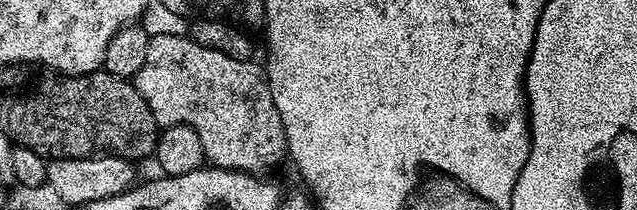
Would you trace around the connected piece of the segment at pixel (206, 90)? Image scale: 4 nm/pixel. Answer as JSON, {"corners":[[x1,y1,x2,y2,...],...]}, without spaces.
{"corners":[[188,34,181,36,155,36,147,45,147,61,135,76,135,86,147,101,158,128,179,125,190,126,202,141,204,158,212,166,227,168,229,171,245,171,262,174,275,166,287,153,286,134,283,133,282,118,275,109,264,66,251,59,237,59,224,56,219,50,199,45]]}

